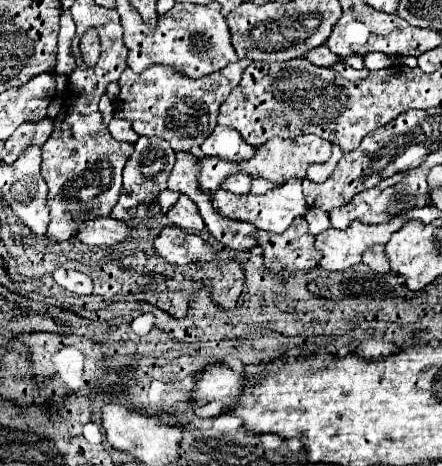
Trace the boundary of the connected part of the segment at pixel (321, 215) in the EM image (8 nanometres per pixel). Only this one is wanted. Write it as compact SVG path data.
M317 208L309 209L305 219L308 222L309 232L312 232L313 236L331 227L329 214Z

